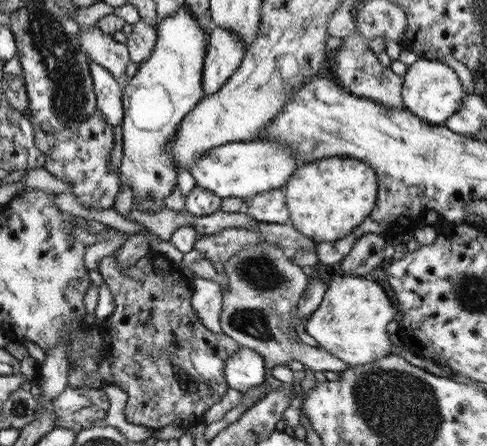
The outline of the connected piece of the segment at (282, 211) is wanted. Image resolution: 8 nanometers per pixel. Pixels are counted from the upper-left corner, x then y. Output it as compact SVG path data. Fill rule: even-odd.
M283 189L260 192L243 199L243 202L245 208L242 210L258 222L284 224L289 220Z

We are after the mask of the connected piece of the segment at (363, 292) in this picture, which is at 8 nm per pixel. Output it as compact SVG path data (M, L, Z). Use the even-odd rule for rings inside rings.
M341 274L327 280L322 301L308 317L304 329L319 347L353 367L390 354L392 344L387 337L387 324L393 316L394 304L391 304L379 282Z

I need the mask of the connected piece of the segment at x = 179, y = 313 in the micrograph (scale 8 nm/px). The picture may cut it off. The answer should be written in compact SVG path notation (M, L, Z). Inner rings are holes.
M151 252L148 256L143 256L141 259L136 260L132 265L125 268L119 268L116 263L116 256L109 254L99 261L98 272L102 276L102 280L104 280L104 284L106 284L106 290L110 293L113 302L112 313L107 318L101 320L100 325L97 328L102 340L101 348L99 349L99 376L102 378L105 385L113 384L127 393L127 398L133 398L133 400L135 400L135 402L131 402L131 400L126 401L125 408L123 410L125 422L132 425L141 425L152 430L161 429L167 426L167 424L175 424L182 430L188 430L191 426L202 423L204 420L203 412L205 412L207 408L213 406L215 402L219 402L219 400L221 400L221 396L223 396L228 390L227 383L225 383L224 378L224 362L225 359L228 359L229 356L239 350L240 345L232 338L229 338L229 336L225 333L211 332L211 330L205 328L205 326L201 324L199 317L195 314L194 309L191 308L191 282L181 271L179 271L178 267L164 255L157 252ZM165 368L177 368L177 372L179 372L179 374L177 374L177 376L179 376L179 382L177 382L175 386L171 386L171 390L151 390L151 380L161 380L161 382L165 382L165 380L167 380L167 376L169 376L169 374L167 374L167 370L165 370Z

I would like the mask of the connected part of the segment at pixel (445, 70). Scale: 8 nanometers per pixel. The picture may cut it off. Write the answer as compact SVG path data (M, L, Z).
M416 59L407 67L402 76L401 98L403 107L411 111L417 118L433 125L444 122L461 106L467 92L461 86L458 76L441 61Z

